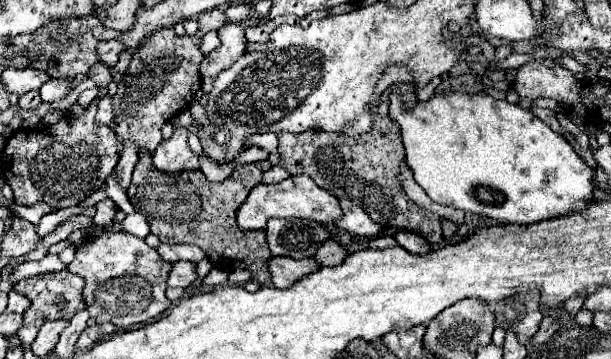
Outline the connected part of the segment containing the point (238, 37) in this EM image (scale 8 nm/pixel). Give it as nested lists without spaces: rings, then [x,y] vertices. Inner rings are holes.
[[[226,22],[218,30],[218,36],[220,36],[222,44],[204,58],[204,64],[200,64],[200,74],[202,76],[220,74],[230,64],[234,64],[234,60],[240,58],[246,50],[246,38],[244,38],[244,26],[242,24]]]

